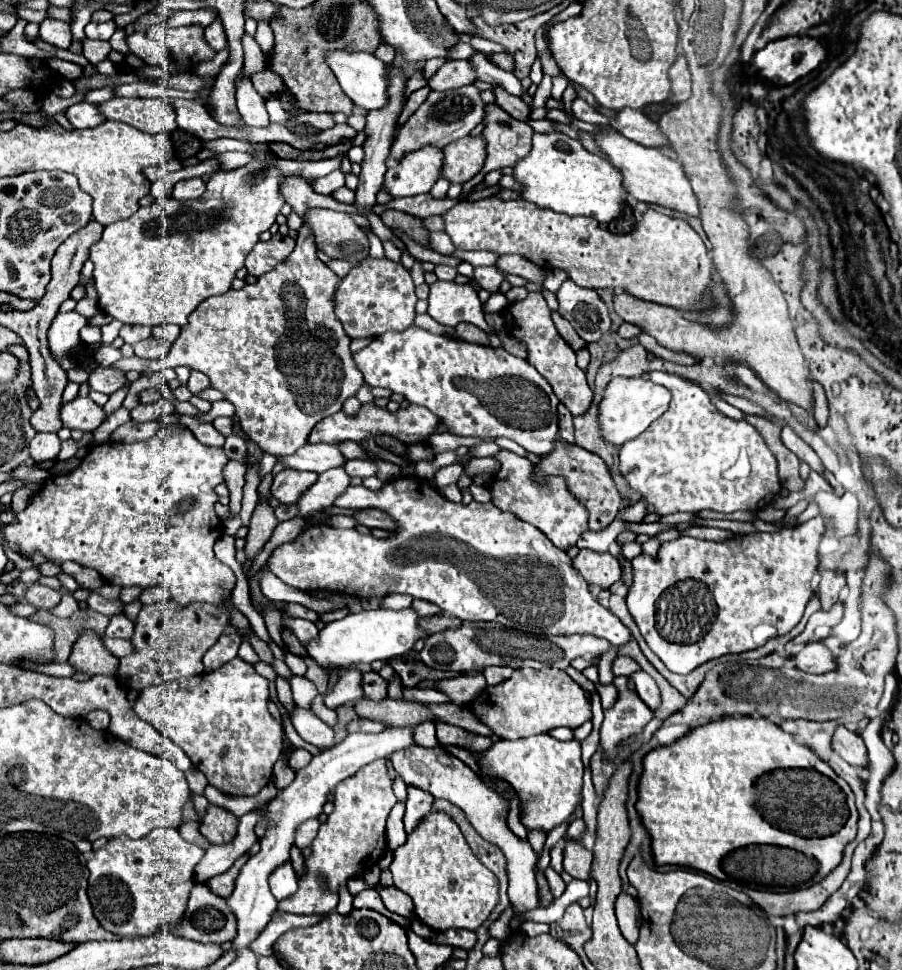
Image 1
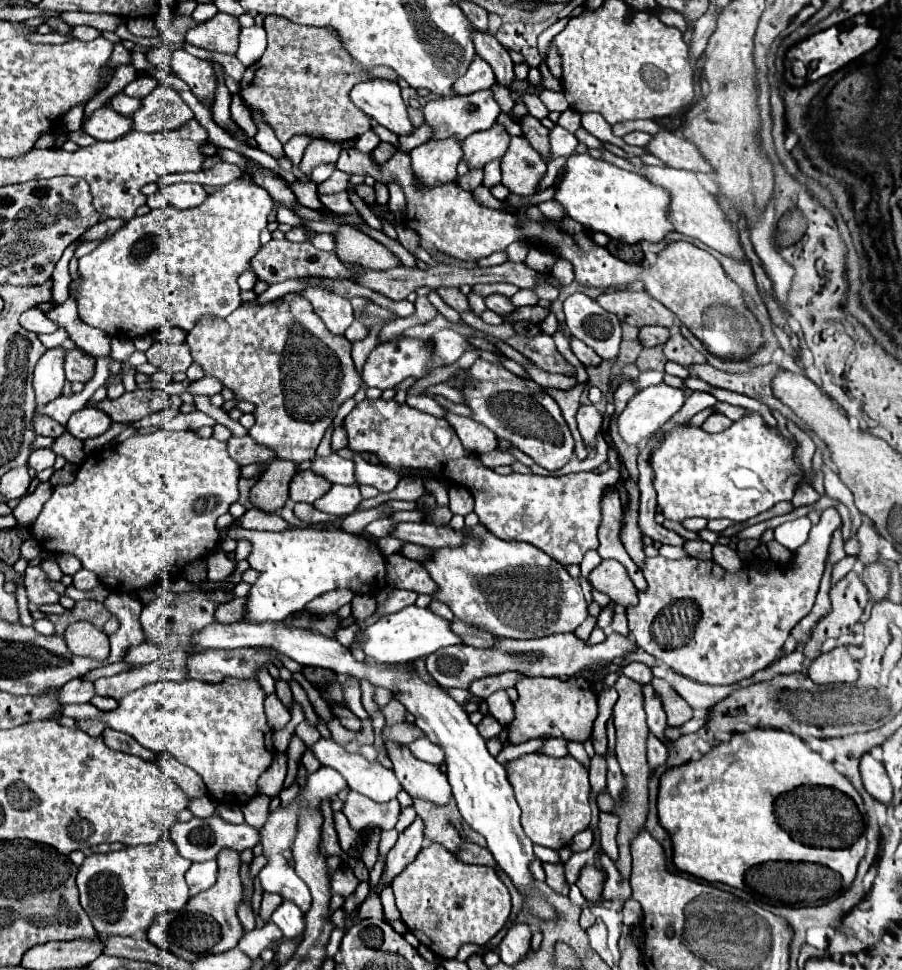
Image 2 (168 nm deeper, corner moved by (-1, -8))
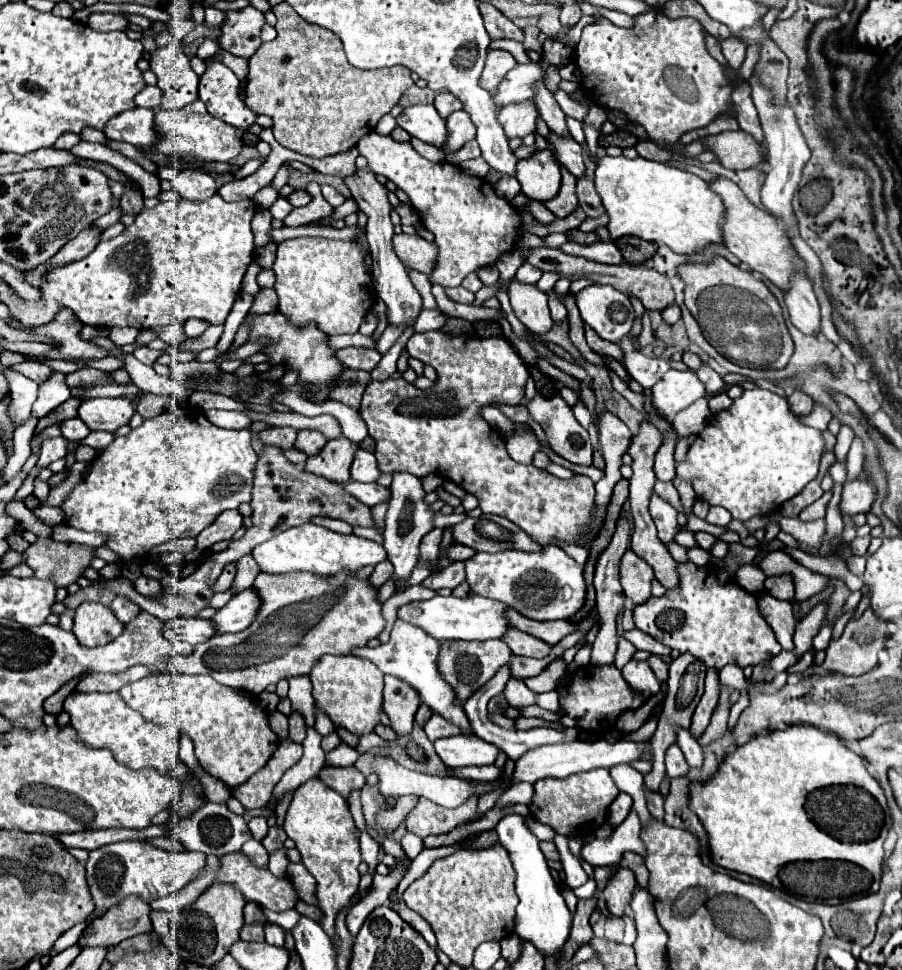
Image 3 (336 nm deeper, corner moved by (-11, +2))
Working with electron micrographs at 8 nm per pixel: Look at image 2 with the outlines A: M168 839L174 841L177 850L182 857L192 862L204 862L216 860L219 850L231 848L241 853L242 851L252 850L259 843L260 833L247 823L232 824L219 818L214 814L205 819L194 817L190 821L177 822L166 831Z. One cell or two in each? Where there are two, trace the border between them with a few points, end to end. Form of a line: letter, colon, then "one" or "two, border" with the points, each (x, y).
A: one

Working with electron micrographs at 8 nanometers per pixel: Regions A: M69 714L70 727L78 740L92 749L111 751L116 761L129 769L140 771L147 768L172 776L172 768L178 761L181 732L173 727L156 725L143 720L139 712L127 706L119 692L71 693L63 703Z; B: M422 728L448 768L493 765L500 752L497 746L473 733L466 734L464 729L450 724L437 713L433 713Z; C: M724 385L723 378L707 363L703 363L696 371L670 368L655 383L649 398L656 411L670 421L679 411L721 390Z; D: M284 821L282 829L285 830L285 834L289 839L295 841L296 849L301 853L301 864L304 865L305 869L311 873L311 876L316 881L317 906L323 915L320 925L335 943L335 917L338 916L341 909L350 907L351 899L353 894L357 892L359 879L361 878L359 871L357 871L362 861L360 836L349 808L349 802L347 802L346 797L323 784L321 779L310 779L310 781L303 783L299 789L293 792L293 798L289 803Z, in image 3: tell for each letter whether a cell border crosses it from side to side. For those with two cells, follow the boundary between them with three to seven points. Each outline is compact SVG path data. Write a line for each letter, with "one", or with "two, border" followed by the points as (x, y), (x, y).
A: one
B: two, border (464, 733), (437, 738), (433, 741)
C: two, border (696, 371), (696, 376), (703, 383), (706, 396)
D: one

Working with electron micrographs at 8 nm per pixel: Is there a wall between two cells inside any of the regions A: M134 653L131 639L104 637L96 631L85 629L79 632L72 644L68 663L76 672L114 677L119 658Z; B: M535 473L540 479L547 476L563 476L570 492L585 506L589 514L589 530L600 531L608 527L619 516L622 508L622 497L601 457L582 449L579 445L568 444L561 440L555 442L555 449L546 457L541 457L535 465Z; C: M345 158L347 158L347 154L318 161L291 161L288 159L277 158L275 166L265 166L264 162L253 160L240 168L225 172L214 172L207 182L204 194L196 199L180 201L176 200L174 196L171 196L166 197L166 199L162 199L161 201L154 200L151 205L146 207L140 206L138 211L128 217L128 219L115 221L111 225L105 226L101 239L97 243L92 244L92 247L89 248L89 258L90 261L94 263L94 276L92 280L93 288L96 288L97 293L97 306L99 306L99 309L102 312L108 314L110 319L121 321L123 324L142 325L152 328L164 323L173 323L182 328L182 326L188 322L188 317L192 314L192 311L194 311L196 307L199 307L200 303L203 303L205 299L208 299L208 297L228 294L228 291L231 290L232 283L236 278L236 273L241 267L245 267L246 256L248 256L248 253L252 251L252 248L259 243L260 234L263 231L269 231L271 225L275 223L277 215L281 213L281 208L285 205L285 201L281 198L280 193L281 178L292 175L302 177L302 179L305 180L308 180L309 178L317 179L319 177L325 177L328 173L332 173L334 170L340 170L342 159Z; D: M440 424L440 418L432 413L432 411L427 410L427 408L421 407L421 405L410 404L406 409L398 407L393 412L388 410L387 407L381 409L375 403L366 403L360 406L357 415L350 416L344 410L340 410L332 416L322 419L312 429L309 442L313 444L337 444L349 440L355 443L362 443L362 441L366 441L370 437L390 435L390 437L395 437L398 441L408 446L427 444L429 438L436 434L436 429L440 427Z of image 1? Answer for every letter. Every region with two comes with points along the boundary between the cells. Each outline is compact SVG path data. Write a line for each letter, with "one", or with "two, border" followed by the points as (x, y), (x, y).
A: two, border (104, 637), (102, 639), (103, 644), (118, 658)
B: one
C: one
D: one

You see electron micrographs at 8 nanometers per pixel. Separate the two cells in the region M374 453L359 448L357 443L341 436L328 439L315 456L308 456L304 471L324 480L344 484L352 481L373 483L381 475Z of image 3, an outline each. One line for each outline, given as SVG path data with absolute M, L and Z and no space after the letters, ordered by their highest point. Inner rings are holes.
M341 436L328 439L327 443L315 456L308 456L304 471L315 476L324 477L324 480L344 484L351 480L350 469L359 445Z
M359 449L356 451L354 461L352 461L350 469L351 480L359 483L373 483L377 481L382 472L377 464L374 453Z

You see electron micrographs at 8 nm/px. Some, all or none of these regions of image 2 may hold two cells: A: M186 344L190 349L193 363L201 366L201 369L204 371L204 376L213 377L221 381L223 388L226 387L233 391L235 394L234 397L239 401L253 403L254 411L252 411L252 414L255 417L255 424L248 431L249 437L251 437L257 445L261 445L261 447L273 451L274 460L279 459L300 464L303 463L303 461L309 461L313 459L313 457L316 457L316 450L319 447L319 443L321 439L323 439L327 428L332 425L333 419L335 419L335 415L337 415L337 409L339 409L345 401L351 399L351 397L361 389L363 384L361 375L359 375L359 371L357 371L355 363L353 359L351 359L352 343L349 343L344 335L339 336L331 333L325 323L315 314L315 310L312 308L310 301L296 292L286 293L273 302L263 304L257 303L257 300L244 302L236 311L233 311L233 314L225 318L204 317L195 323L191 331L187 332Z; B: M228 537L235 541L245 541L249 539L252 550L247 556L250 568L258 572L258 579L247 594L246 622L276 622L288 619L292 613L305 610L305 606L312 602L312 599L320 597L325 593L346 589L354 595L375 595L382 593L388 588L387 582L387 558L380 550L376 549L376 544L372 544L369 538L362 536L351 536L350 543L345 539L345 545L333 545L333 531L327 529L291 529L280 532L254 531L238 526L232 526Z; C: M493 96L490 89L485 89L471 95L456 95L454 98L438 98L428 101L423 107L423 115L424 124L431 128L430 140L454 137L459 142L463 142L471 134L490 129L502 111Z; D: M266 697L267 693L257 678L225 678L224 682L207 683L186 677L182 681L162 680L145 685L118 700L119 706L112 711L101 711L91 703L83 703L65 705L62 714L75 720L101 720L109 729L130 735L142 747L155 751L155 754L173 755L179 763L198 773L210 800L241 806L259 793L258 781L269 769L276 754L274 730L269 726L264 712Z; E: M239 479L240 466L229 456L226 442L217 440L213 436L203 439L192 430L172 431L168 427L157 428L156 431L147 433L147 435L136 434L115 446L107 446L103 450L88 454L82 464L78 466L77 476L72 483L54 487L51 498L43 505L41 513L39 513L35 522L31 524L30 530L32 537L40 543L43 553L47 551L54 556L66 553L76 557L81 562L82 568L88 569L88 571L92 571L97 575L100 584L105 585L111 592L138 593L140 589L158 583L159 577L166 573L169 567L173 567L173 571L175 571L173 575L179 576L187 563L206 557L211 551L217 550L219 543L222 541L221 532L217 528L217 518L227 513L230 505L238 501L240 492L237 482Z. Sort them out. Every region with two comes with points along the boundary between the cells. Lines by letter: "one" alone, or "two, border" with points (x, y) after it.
A: one
B: one
C: one
D: one
E: one

